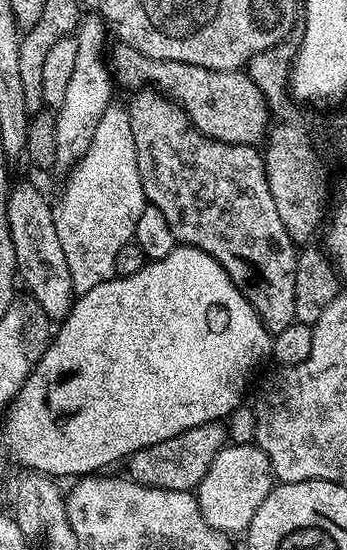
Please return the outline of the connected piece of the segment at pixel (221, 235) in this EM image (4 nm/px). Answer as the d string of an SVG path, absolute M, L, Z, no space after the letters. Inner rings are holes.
M144 87L134 94L135 97L129 104L127 114L129 115L129 127L133 127L133 143L137 147L137 171L141 175L141 187L147 196L147 204L157 207L161 215L165 215L165 220L169 223L169 228L173 230L176 242L181 245L192 245L217 259L221 267L229 275L229 279L243 294L249 299L249 303L257 311L257 315L263 321L263 326L268 333L274 335L285 331L285 327L296 324L294 315L294 269L297 256L297 246L295 240L285 231L285 223L281 223L281 215L277 215L277 203L273 203L273 191L269 191L269 183L265 175L265 163L263 162L262 152L253 145L230 145L224 141L215 141L207 137L195 124L188 119L186 111L181 106L176 105L169 97L163 96L154 87Z

